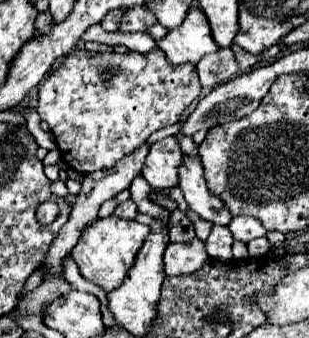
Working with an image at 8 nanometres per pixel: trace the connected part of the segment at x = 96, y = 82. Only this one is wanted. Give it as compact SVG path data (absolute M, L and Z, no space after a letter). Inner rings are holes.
M153 49L149 53L95 53L87 55L87 51L71 51L65 61L49 73L39 89L37 113L51 127L57 149L61 151L61 159L79 175L87 175L93 171L109 169L119 159L135 151L135 147L143 145L147 137L167 125L173 125L181 119L183 111L199 97L201 83L197 79L195 65L171 65L161 49Z

